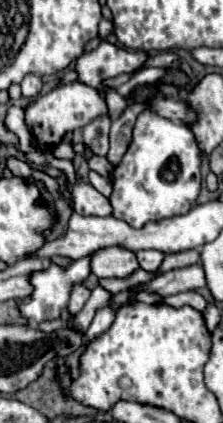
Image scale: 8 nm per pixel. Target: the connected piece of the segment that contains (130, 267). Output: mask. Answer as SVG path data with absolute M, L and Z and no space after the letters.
M108 247L108 249L96 251L90 265L100 279L102 277L124 279L124 277L130 277L140 267L136 255L122 247Z

